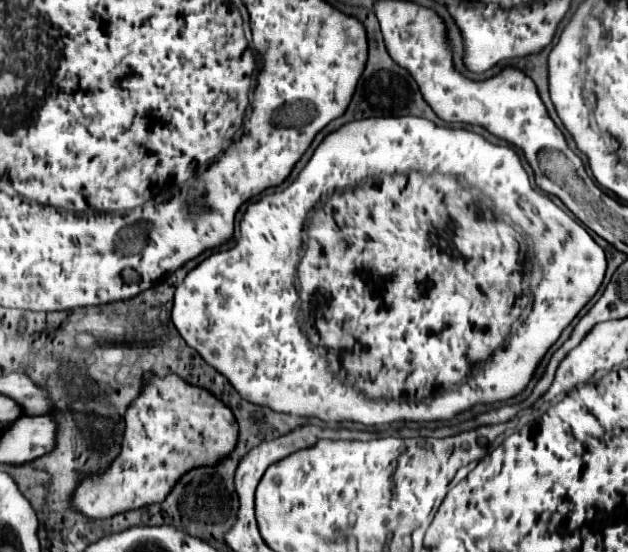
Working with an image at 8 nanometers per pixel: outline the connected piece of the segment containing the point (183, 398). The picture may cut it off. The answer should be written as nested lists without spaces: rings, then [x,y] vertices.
[[[145,374],[141,396],[125,414],[125,434],[119,456],[105,472],[83,474],[83,478],[79,478],[77,494],[71,494],[71,510],[79,510],[79,514],[87,518],[111,518],[115,514],[123,514],[123,510],[137,510],[147,504],[163,502],[163,498],[171,492],[171,486],[175,486],[187,470],[193,470],[195,466],[215,466],[219,458],[227,458],[227,454],[235,450],[237,438],[239,426],[235,416],[209,390],[191,386],[179,376],[167,374],[167,378],[155,378],[155,374]]]

